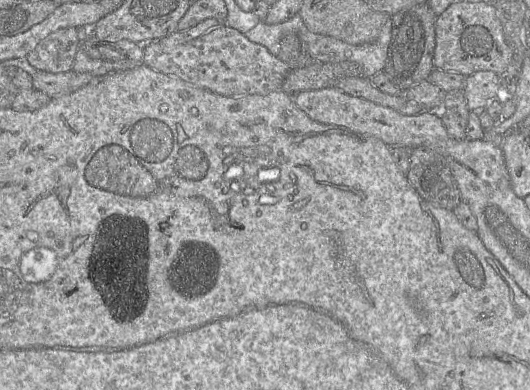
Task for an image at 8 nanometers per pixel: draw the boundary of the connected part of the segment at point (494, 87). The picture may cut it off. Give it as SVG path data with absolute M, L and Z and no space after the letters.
M477 71L466 76L463 92L469 111L478 112L501 92L502 76L492 71Z

